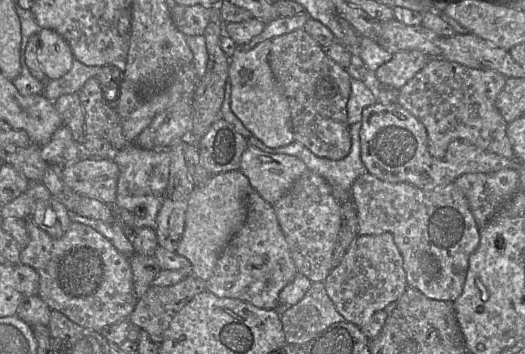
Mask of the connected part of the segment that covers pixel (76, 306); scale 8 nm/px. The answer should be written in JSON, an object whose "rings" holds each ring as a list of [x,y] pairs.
{"rings":[[[31,218],[26,219],[26,228],[29,242],[20,252],[20,263],[31,266],[38,273],[38,296],[50,309],[62,313],[75,324],[96,332],[100,332],[106,326],[128,319],[138,300],[133,290],[129,257],[120,253],[99,232],[81,223],[71,222],[67,232],[59,239],[50,237]]]}

